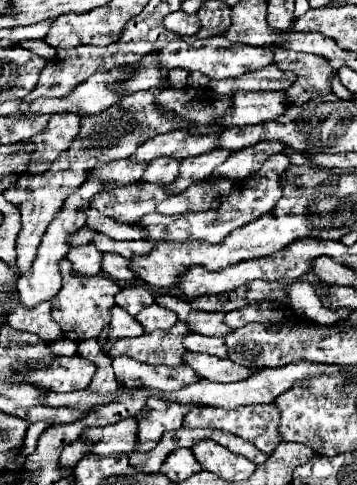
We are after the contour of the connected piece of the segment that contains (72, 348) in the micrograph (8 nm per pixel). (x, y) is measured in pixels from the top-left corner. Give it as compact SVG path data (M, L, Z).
M70 338L56 340L56 344L50 344L50 346L54 348L54 354L58 354L58 356L74 356L78 350L78 344Z

